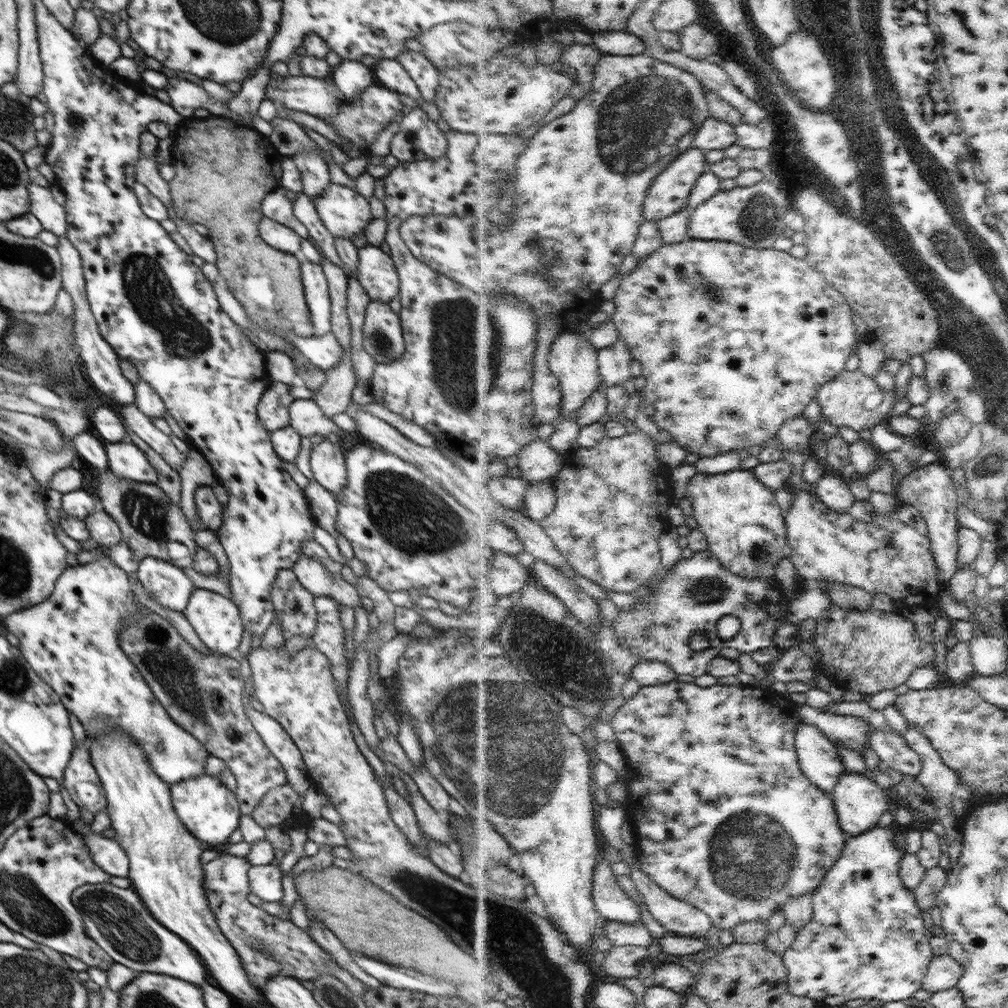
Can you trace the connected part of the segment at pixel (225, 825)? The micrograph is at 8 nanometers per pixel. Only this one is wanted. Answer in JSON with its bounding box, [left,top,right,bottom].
[170,774,240,846]

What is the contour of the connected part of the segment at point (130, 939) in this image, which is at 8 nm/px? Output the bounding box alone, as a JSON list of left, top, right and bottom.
[71,883,209,986]

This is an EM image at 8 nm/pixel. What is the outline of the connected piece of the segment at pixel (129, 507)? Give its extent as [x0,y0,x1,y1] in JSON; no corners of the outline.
[94,468,198,574]

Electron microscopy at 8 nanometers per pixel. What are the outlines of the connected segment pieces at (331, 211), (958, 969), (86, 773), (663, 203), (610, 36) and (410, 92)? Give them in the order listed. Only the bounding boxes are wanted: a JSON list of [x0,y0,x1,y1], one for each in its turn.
[[314,184,373,240],[923,953,962,993],[62,740,108,815],[645,147,707,221],[595,31,647,56],[372,59,421,99]]

